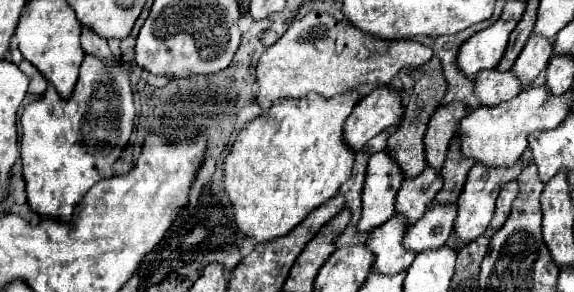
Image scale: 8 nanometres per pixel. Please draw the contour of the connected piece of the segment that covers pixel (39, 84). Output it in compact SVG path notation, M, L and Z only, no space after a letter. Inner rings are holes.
M23 60L21 64L19 64L19 70L23 72L23 74L27 74L29 76L29 94L37 94L37 96L41 96L45 90L47 90L47 82L45 82L45 78L41 76L41 72L33 66L33 64L29 64L27 60Z

